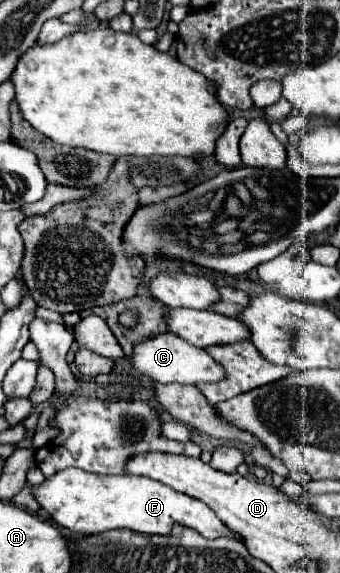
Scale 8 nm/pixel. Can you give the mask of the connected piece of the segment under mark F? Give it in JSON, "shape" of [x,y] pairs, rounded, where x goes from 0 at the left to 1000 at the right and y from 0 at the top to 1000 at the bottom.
{"shape":[[[200,817],[94,848],[94,866],[165,914],[229,935],[294,932],[335,921],[376,921],[418,932],[500,932],[512,914],[571,921],[600,939],[688,935],[600,876],[424,831],[300,831],[235,817]]]}

